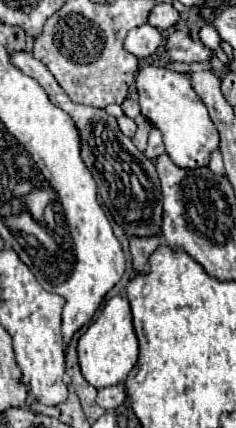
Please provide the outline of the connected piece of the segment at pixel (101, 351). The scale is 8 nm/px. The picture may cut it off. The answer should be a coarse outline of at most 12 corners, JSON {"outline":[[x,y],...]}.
{"outline":[[113,297],[79,339],[83,377],[125,381],[139,355],[127,297]]}

